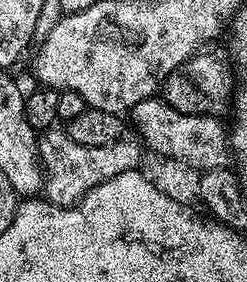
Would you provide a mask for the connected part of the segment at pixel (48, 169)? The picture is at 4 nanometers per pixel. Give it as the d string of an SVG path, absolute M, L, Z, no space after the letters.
M55 126L46 129L37 140L39 163L43 165L43 192L50 204L68 208L77 204L93 186L121 172L133 172L140 167L139 159L144 149L138 139L120 138L105 146L78 144L67 136L66 131L59 129L58 132L57 129Z

